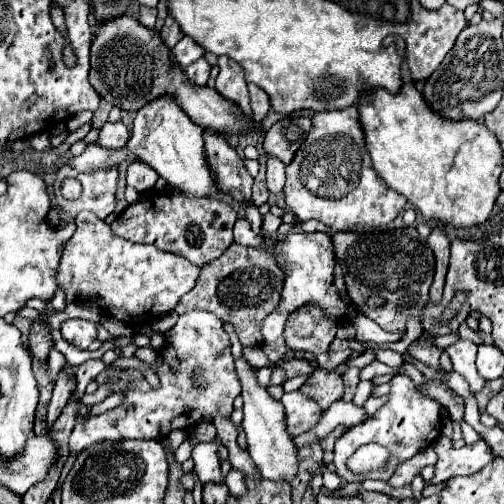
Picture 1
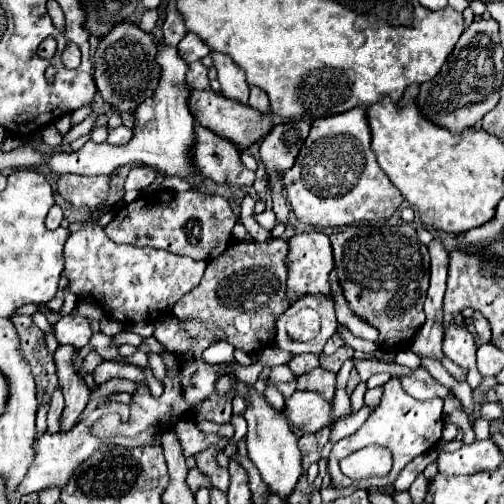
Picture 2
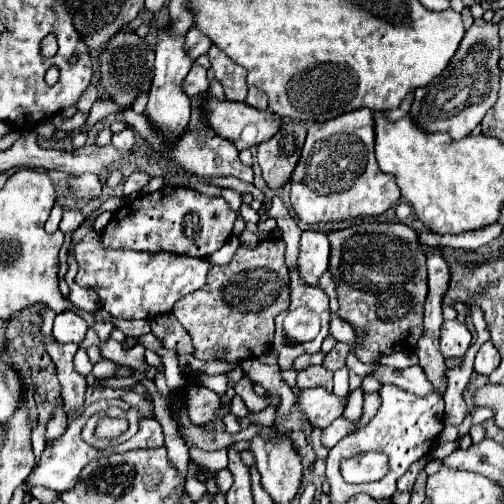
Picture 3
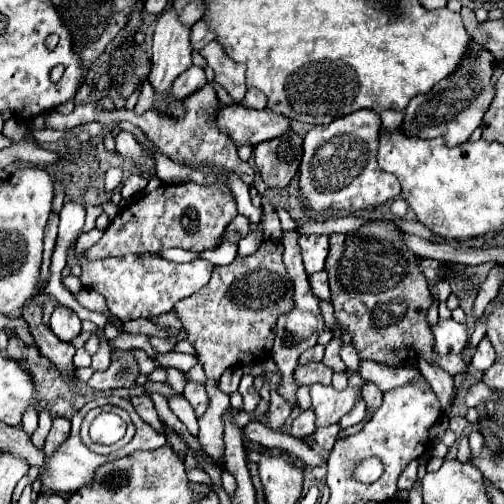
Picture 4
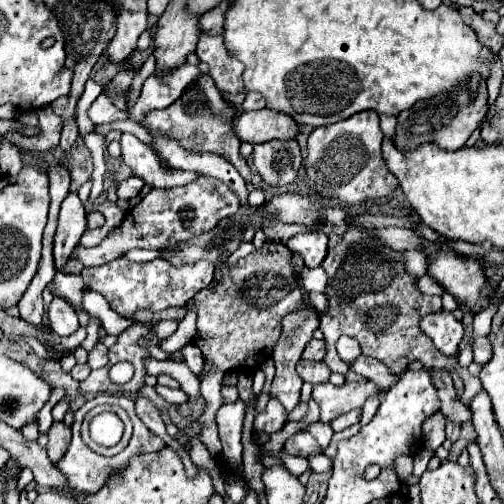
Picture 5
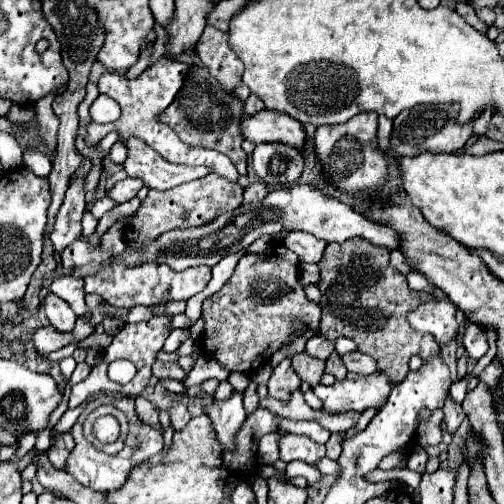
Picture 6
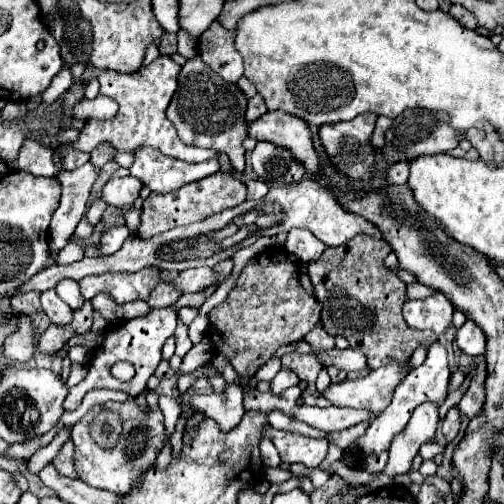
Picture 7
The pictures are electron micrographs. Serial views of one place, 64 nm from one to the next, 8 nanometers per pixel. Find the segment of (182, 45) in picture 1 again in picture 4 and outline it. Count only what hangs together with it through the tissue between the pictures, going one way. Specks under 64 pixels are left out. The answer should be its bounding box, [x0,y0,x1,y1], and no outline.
[192,18,214,50]

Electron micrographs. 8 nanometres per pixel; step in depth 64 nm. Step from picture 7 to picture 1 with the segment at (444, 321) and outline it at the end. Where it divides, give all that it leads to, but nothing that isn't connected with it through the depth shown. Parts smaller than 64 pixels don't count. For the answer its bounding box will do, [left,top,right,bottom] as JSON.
[446,336,486,392]

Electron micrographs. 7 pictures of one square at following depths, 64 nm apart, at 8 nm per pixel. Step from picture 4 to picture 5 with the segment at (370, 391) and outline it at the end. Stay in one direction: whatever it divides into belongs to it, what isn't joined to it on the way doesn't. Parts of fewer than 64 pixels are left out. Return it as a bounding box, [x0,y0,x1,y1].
[360,398,380,426]

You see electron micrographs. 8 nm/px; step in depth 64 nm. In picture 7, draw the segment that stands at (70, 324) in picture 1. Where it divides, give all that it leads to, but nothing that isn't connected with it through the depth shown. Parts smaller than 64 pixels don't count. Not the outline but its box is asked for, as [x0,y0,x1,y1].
[40,288,72,324]

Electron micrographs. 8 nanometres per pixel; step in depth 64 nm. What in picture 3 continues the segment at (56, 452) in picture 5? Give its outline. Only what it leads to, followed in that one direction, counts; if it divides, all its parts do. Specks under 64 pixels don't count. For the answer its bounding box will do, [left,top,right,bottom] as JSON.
[46,410,68,444]

